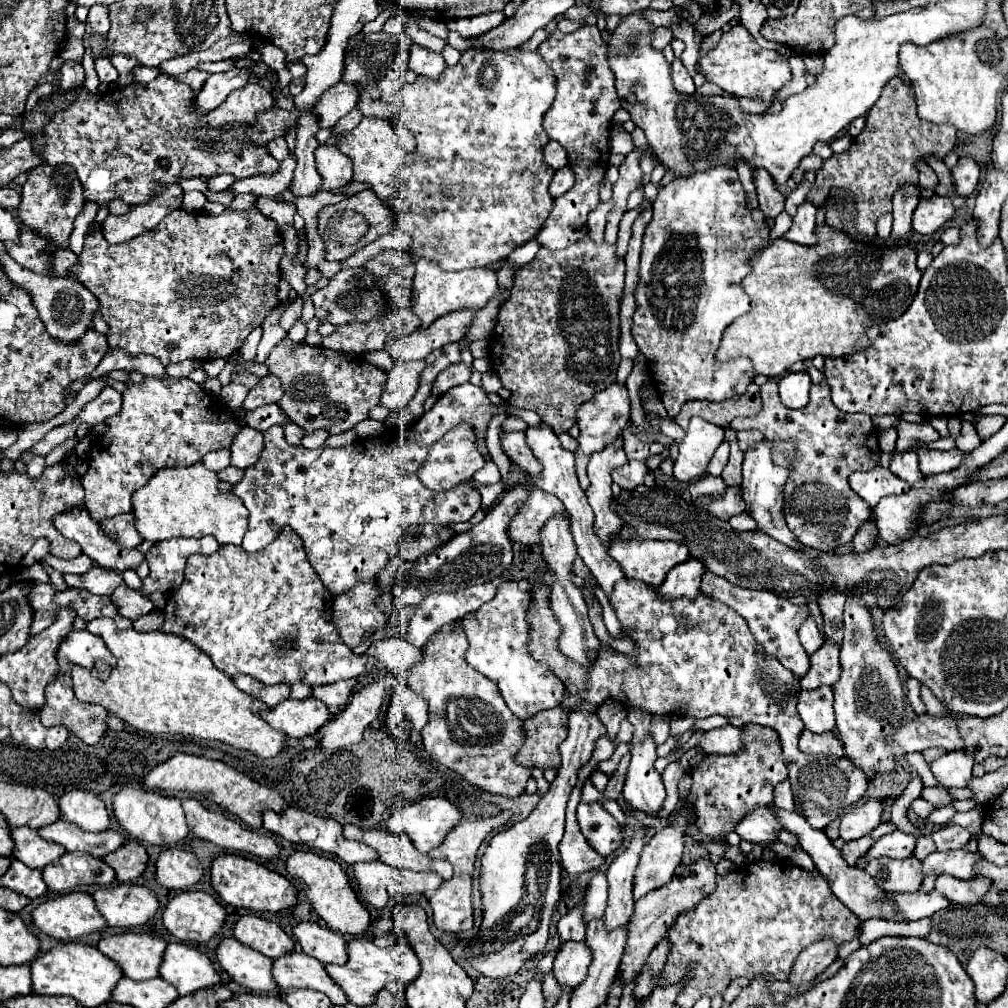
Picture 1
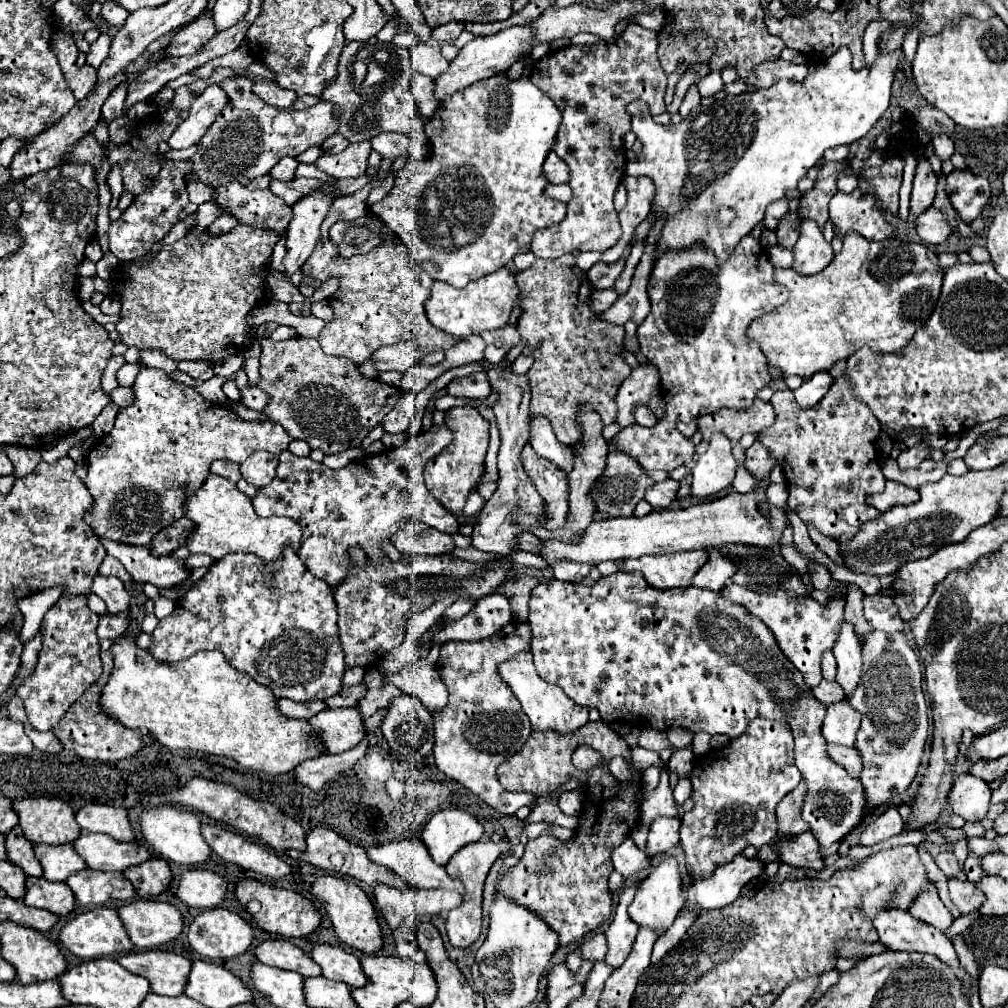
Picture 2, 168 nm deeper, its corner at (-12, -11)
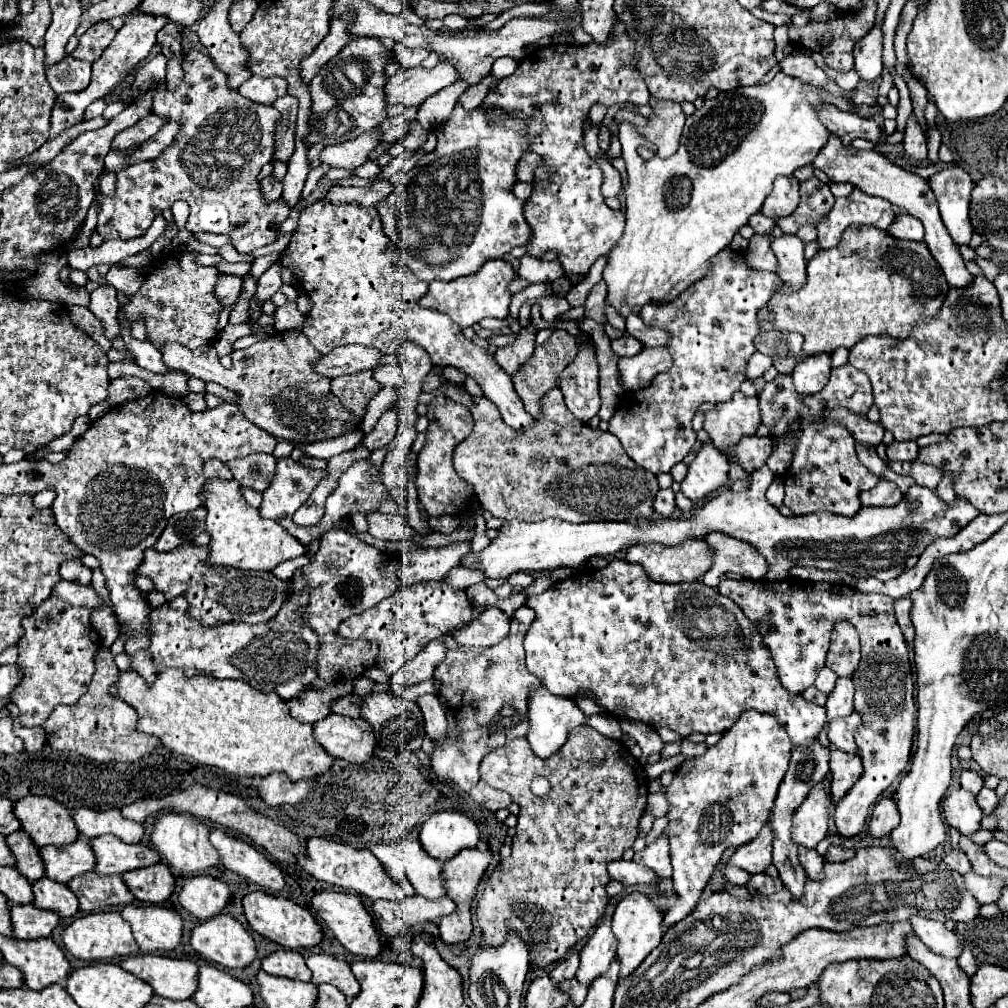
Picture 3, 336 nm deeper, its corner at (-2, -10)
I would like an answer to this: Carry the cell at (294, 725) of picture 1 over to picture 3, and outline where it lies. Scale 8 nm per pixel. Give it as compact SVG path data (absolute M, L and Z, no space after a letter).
M329 714L317 724L313 724L313 734L315 740L335 758L363 764L373 756L373 728L363 718Z

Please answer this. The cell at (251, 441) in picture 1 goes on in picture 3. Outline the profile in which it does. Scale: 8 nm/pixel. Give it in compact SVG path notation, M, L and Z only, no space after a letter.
M253 454L249 458L239 458L233 462L227 462L227 468L233 472L235 480L241 486L263 492L273 478L275 462L277 460L271 454Z

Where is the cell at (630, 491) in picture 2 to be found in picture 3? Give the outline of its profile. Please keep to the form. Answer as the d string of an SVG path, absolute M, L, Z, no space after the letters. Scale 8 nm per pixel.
M559 388L549 390L549 394L543 398L545 414L537 420L539 434L525 434L521 430L505 426L499 410L487 398L473 400L475 406L471 408L471 414L475 418L475 432L455 448L453 460L457 474L473 486L475 496L479 498L485 512L491 512L495 518L503 518L507 522L537 522L547 518L559 518L571 524L583 524L593 520L627 520L629 516L653 516L653 494L657 494L659 490L655 474L633 464L631 458L625 454L621 442L611 432L593 430L587 424L581 426L581 422L573 422L573 416L565 406Z

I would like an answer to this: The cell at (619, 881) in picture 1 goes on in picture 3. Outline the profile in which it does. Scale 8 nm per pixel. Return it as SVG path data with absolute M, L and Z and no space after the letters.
M607 916L581 950L577 980L589 986L599 974L603 974L609 968L609 962L613 960L615 952L617 952L617 938L611 932L611 916Z

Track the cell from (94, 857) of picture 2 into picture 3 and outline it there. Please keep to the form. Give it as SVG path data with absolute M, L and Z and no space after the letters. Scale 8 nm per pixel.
M97 836L89 840L95 854L97 874L123 874L129 870L157 864L159 854L147 844L125 844L115 836Z

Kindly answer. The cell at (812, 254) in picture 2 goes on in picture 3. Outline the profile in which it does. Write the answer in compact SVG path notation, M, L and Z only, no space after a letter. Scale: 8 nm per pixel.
M783 234L779 238L773 238L771 242L771 250L777 256L779 268L777 274L785 284L791 284L793 290L799 290L799 286L805 284L807 278L807 260L803 256L805 244L793 236L793 234Z

